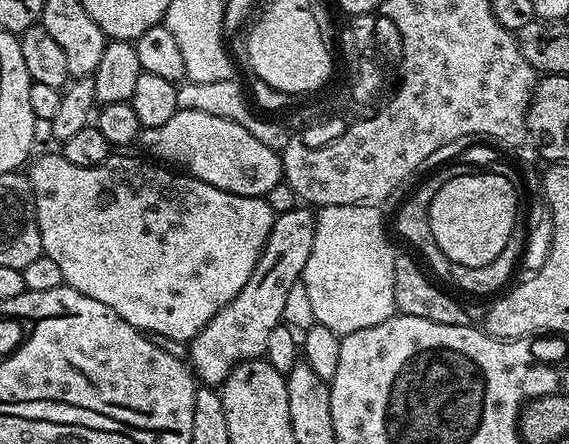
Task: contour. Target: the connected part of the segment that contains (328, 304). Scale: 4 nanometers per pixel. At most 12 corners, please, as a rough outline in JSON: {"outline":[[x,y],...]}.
{"outline":[[376,205],[315,212],[302,281],[335,335],[397,314]]}

